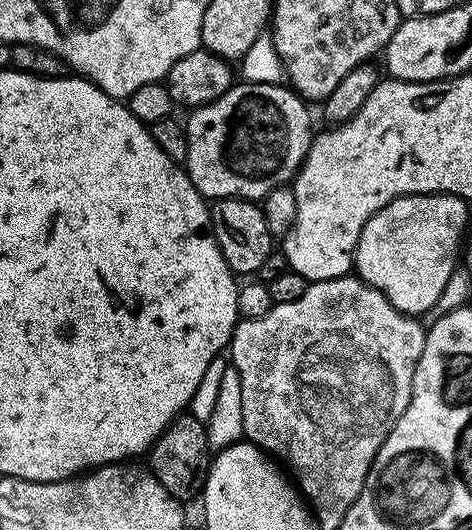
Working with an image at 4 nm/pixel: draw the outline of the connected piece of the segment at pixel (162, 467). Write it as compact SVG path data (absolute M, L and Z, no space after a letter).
M189 413L178 414L147 451L147 469L156 476L159 484L163 484L163 488L167 488L167 492L171 492L171 496L182 504L188 504L192 498L202 497L211 461L206 423L202 419L200 422L195 415Z

